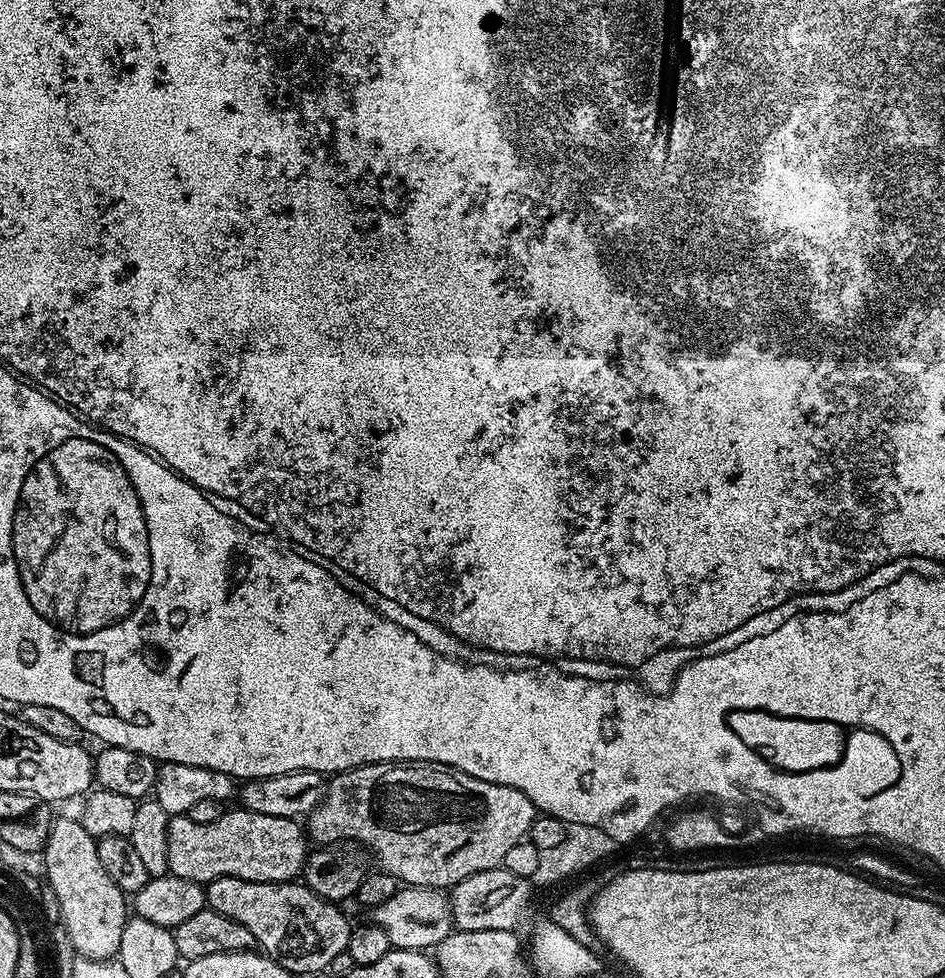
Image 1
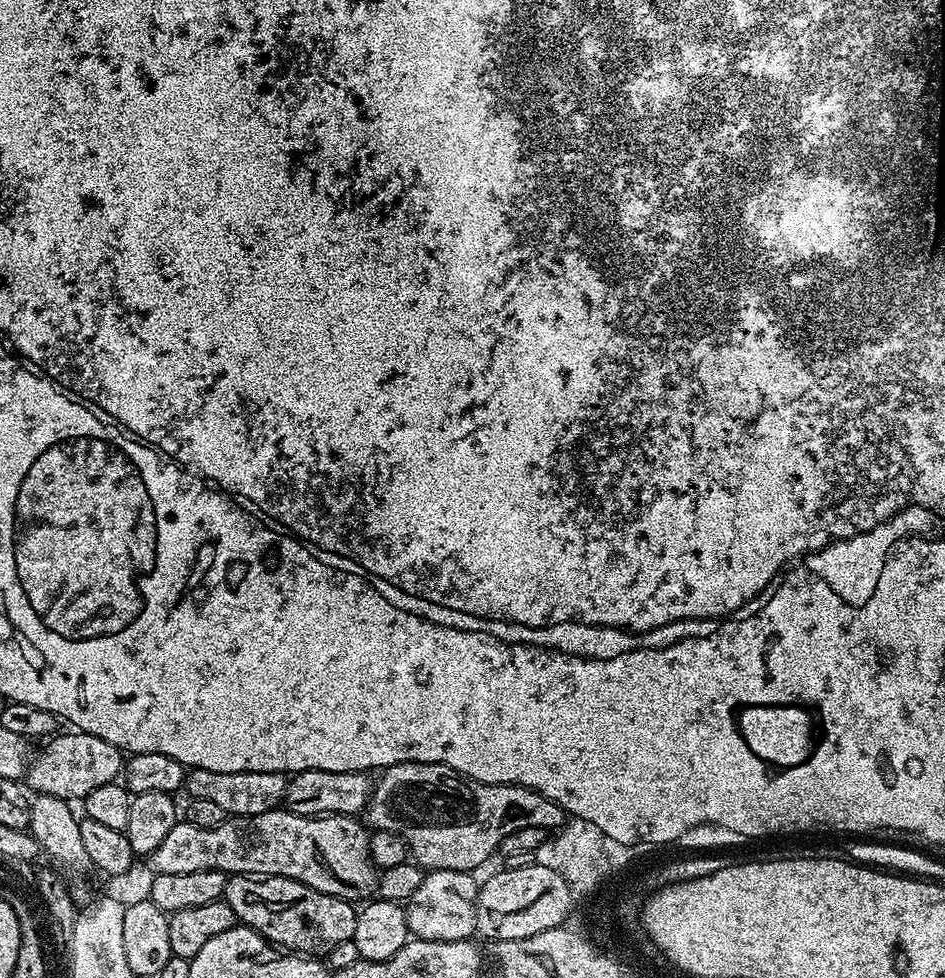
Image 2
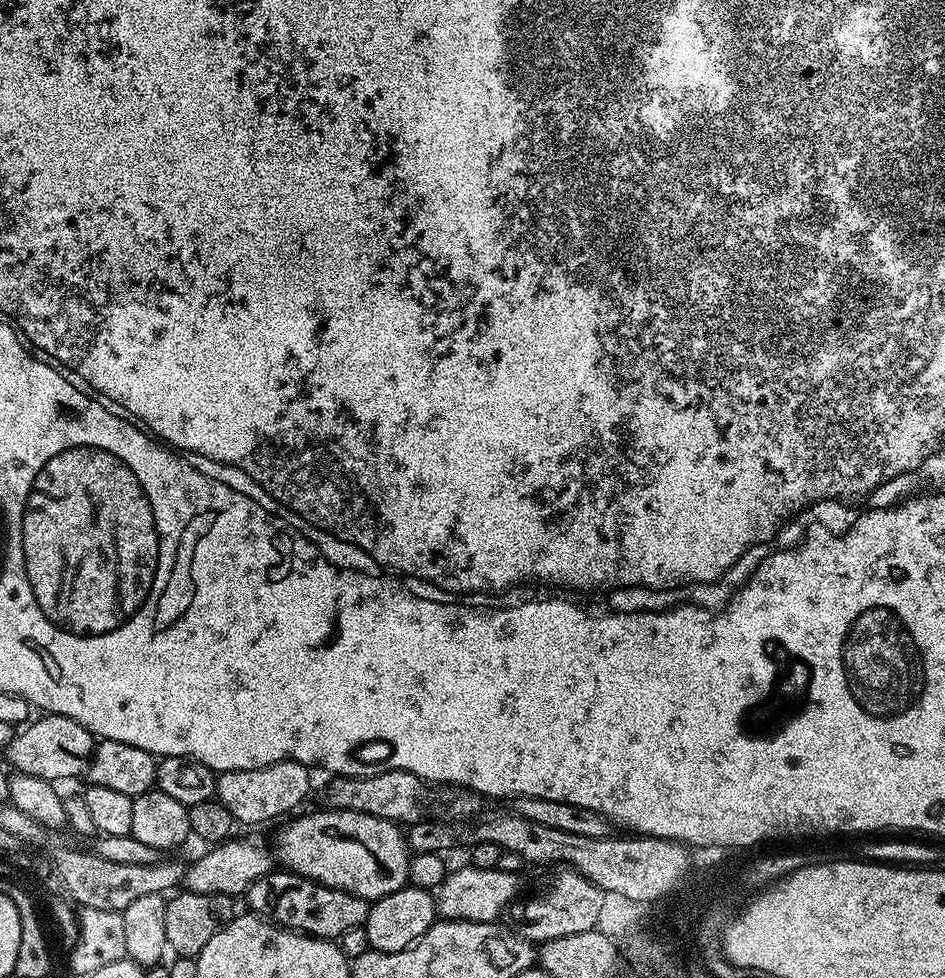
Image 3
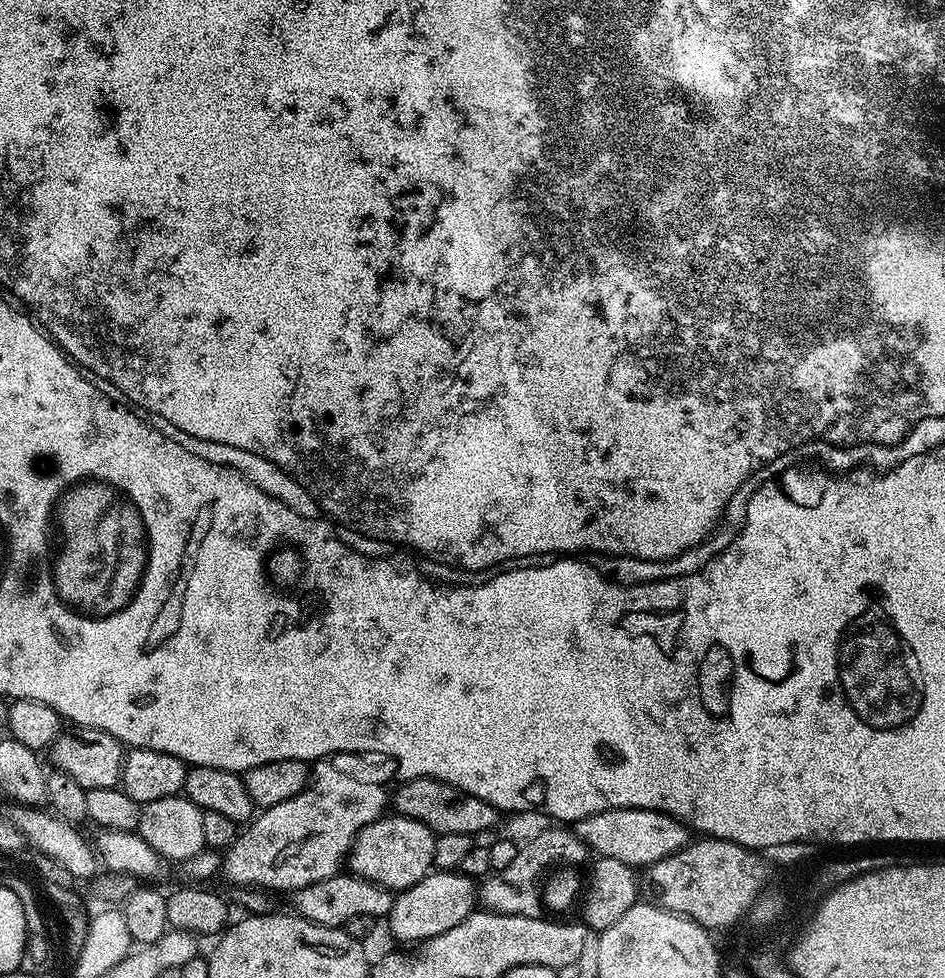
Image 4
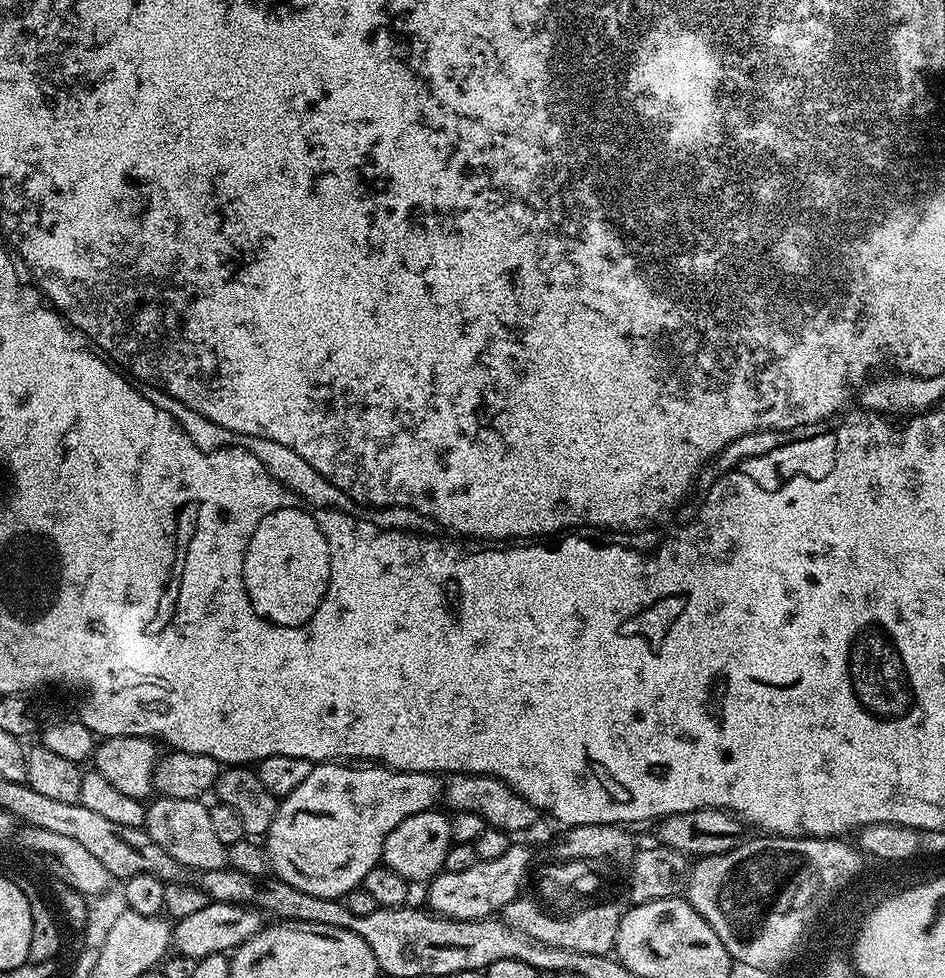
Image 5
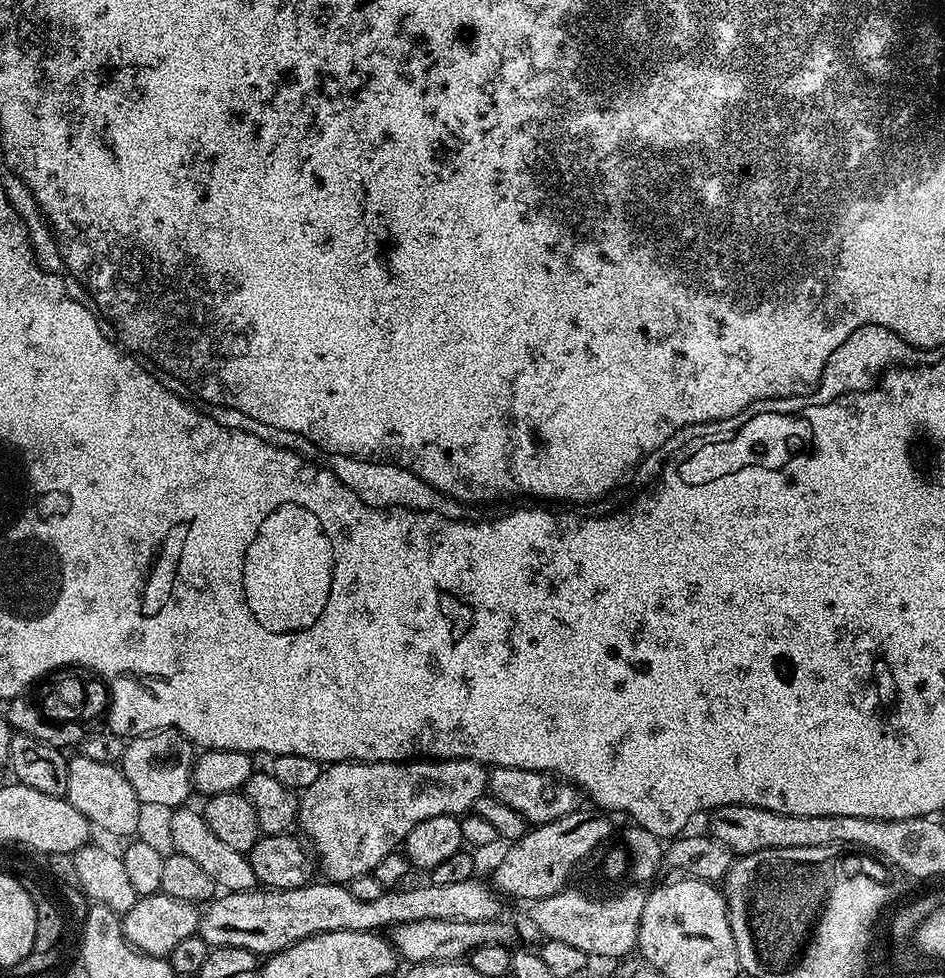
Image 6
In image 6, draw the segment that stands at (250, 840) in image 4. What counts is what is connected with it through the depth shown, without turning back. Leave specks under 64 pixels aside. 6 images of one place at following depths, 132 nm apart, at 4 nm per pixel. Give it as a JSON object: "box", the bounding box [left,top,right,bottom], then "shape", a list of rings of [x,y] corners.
{"box":[298,758,489,886],"shape":[[[420,758],[415,762],[332,762],[321,771],[318,782],[305,788],[300,796],[298,828],[318,857],[323,879],[346,886],[358,878],[358,874],[375,873],[378,862],[382,862],[386,854],[397,851],[418,822],[439,816],[463,817],[474,802],[485,795],[488,773],[489,769],[477,760]]]}

